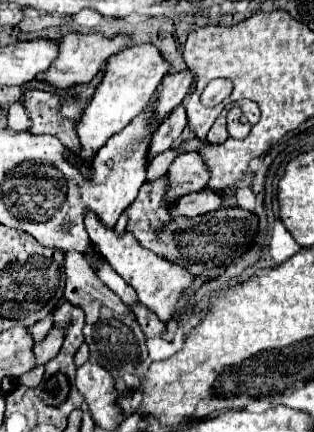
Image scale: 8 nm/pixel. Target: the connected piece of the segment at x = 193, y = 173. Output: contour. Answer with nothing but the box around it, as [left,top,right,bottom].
[166,152,210,200]

